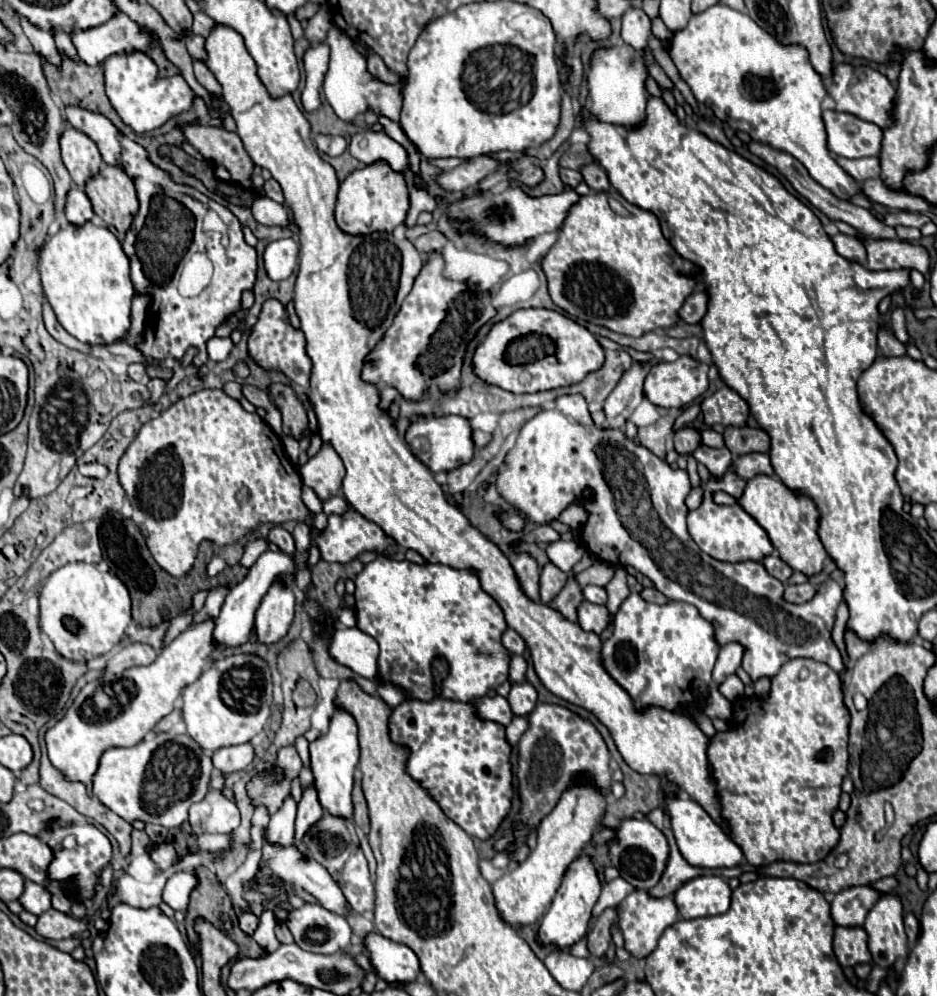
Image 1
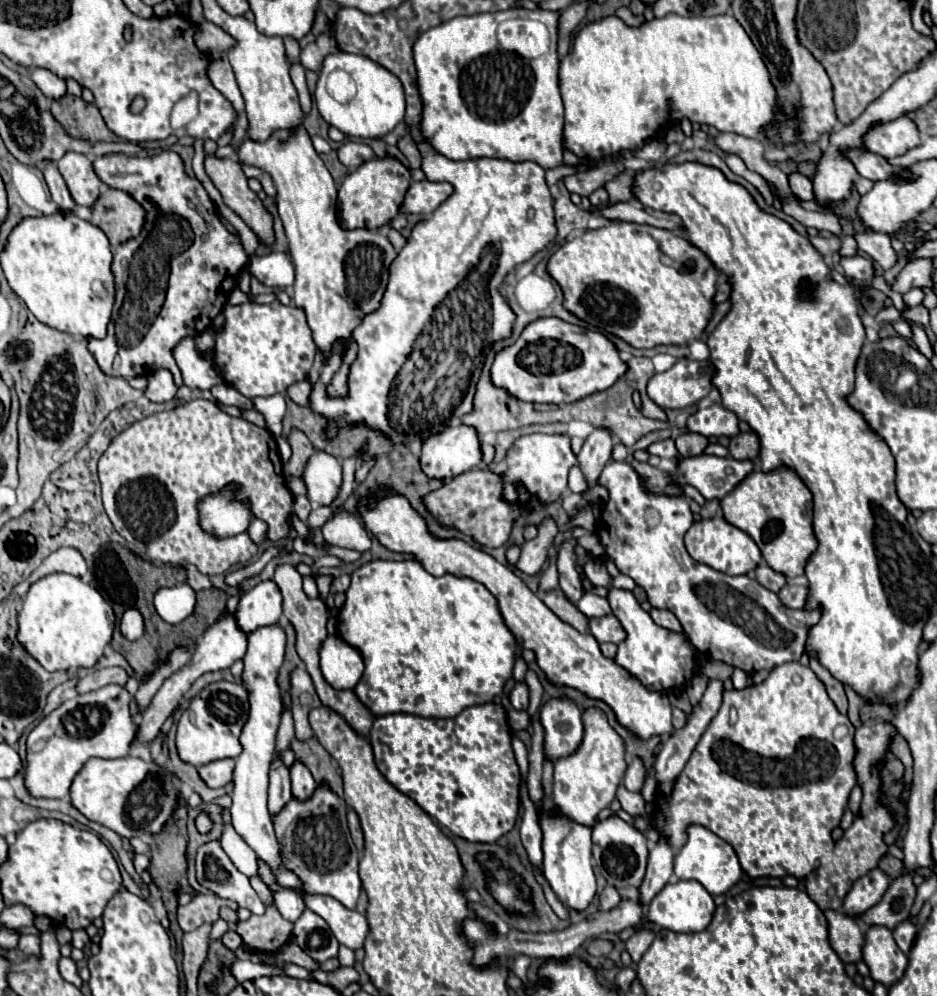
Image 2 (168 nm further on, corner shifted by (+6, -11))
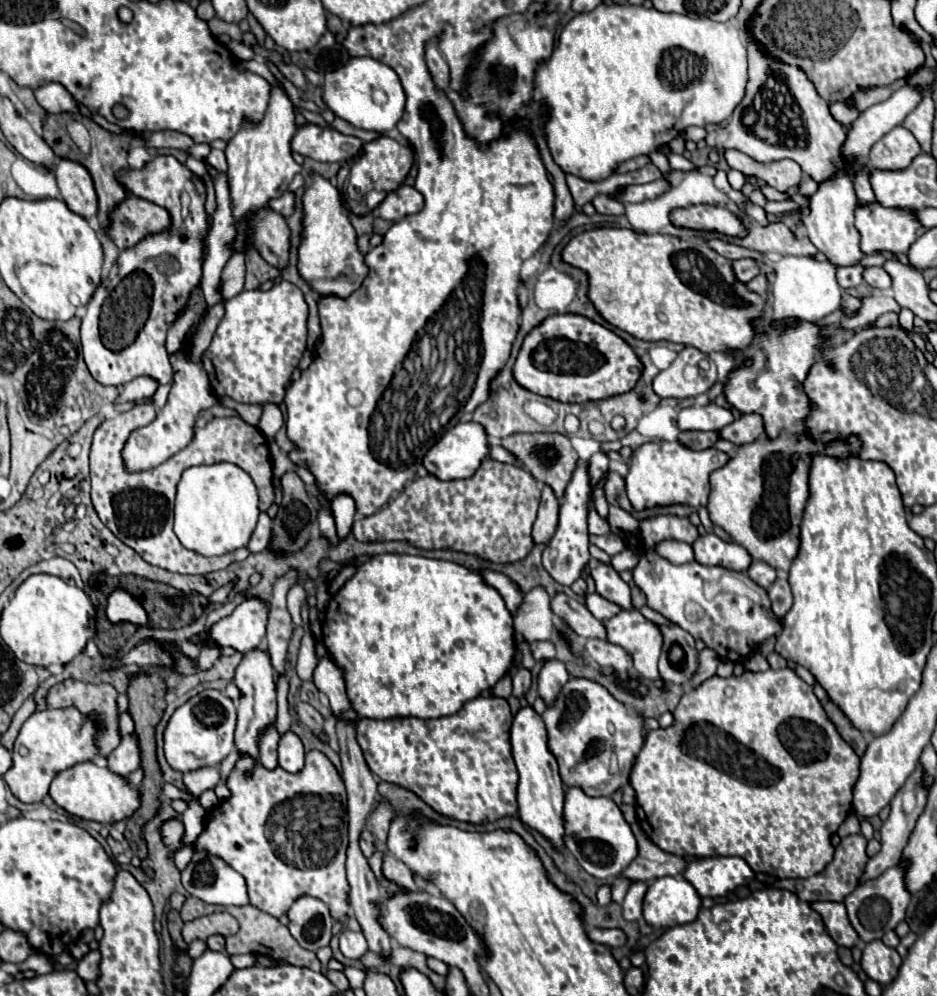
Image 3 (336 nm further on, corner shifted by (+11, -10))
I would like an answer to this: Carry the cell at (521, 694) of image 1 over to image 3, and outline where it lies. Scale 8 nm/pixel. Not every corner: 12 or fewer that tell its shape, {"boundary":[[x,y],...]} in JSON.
{"boundary":[[520,667],[514,675],[516,697],[522,697],[530,687],[530,671]]}

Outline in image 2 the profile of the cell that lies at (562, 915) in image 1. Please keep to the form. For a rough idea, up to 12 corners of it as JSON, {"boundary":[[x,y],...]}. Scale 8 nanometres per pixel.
{"boundary":[[545,812],[543,874],[565,908],[597,892],[591,828]]}

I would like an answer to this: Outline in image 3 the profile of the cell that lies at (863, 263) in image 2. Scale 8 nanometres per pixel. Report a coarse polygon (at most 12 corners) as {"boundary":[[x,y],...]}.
{"boundary":[[868,267],[864,281],[870,287],[892,287],[892,279],[882,267]]}

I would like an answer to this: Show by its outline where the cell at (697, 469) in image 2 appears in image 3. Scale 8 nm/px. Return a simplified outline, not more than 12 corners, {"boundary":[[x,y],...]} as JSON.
{"boundary":[[680,441],[634,449],[626,495],[634,511],[706,505],[718,449]]}

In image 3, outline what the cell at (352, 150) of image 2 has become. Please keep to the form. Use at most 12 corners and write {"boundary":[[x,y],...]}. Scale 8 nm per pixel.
{"boundary":[[304,125],[292,151],[314,161],[348,161],[362,141]]}

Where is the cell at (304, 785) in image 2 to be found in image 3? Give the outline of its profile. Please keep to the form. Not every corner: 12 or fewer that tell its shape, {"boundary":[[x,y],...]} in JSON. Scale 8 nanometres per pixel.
{"boundary":[[286,731],[278,743],[278,765],[286,771],[304,767],[304,747]]}

